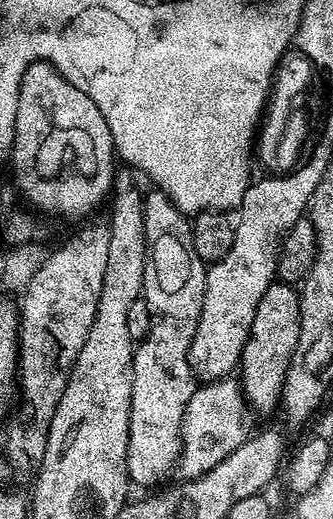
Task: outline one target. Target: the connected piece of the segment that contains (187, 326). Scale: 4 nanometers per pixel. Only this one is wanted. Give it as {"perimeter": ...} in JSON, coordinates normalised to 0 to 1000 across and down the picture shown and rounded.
{"perimeter":[[[453,362],[429,383],[429,453],[441,464],[441,507],[429,526],[426,580],[447,593],[453,622],[447,640],[426,659],[405,667],[399,694],[399,740],[393,742],[393,784],[387,786],[387,863],[381,865],[381,917],[396,931],[417,936],[474,938],[489,919],[511,906],[529,904],[538,888],[544,848],[544,809],[556,794],[556,778],[568,778],[568,763],[580,763],[592,742],[583,717],[574,715],[568,671],[580,663],[580,647],[592,640],[592,624],[604,617],[604,586],[616,578],[622,553],[622,513],[604,493],[580,478],[574,461],[574,428],[565,414],[550,412],[508,385],[489,366]]]}

